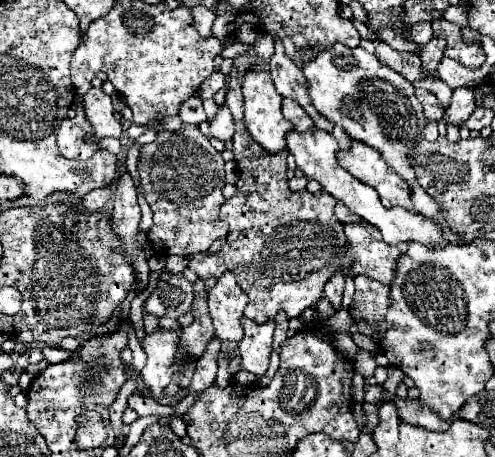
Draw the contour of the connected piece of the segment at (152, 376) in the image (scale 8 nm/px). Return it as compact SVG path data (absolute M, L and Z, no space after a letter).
M156 329L152 335L146 335L142 339L142 349L148 355L146 367L142 369L142 379L150 387L150 397L156 401L166 395L166 385L172 381L180 333L182 331Z

